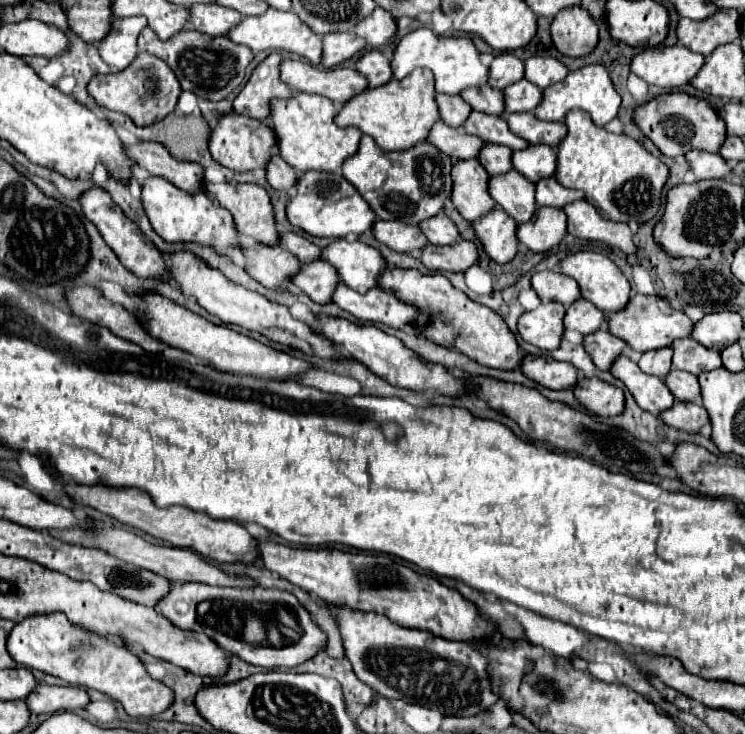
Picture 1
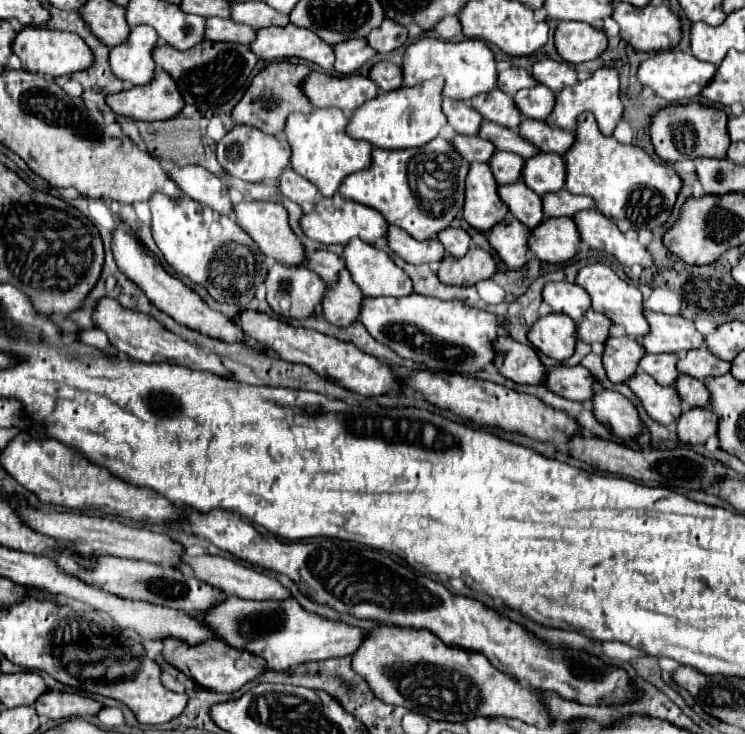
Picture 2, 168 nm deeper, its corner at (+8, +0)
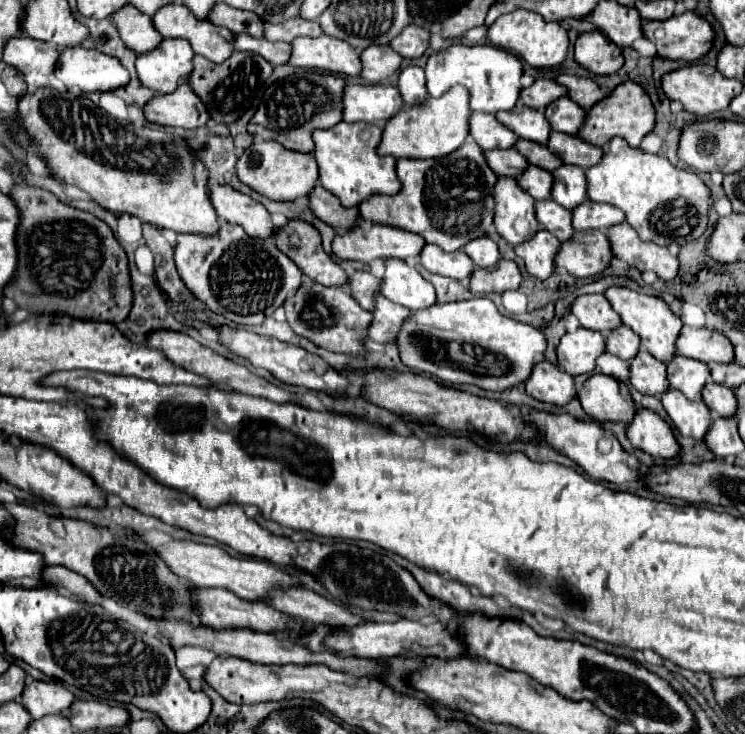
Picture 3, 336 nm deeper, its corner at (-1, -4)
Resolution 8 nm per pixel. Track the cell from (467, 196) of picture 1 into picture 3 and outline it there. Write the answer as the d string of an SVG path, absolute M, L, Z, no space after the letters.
M499 176L495 188L495 226L501 238L511 246L519 246L529 240L537 230L539 222L535 218L535 200L519 188L515 180Z

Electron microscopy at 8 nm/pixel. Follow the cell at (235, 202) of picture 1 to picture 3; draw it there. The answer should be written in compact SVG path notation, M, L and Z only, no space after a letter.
M291 222L279 230L275 246L285 252L299 270L323 286L347 286L349 278L323 250L319 230L309 222Z

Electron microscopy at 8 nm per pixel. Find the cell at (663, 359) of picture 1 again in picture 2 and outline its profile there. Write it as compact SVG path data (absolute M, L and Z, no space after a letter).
M646 354L640 360L638 370L650 374L662 386L672 386L678 376L676 360L678 360L676 354Z

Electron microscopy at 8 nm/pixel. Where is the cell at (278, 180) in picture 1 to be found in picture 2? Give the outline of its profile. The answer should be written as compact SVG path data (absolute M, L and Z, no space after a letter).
M286 168L280 174L278 190L282 196L290 198L296 204L314 204L320 198L318 188L310 180L304 180L300 174L292 172L292 168Z

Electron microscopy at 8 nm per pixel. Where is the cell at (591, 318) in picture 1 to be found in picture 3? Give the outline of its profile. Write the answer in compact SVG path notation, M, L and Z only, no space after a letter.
M621 326L617 328L617 332L607 334L607 352L619 356L625 362L633 360L639 348L641 348L641 338L635 332L631 332L627 326Z

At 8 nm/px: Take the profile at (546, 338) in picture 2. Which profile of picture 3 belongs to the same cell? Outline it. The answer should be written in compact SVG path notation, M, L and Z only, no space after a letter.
M587 328L567 332L557 348L559 366L563 366L565 372L571 376L591 374L597 366L597 358L603 352L605 352L603 334Z

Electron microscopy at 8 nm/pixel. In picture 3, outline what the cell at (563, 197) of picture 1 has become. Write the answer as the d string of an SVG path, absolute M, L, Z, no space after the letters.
M587 200L581 208L573 210L573 228L575 230L607 230L625 220L625 214L619 208L609 204L597 204Z

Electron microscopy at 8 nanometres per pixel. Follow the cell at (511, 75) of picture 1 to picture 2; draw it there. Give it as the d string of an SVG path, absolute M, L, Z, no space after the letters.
M508 68L508 70L502 70L498 72L498 88L506 94L516 94L520 88L530 88L530 86L536 86L536 80L532 80L530 72L528 70L522 70L522 68Z

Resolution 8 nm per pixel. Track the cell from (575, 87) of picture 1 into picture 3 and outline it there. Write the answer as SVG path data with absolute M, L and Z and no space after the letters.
M637 82L619 84L601 104L595 104L589 110L589 120L585 120L585 128L581 128L581 138L595 146L605 146L611 138L619 136L629 142L629 146L639 148L641 140L655 128L655 108L649 94Z

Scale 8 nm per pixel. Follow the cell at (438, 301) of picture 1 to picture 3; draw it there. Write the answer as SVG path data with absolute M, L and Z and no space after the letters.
M541 362L533 368L533 376L525 382L525 392L539 402L555 406L565 406L577 396L573 376L549 362Z

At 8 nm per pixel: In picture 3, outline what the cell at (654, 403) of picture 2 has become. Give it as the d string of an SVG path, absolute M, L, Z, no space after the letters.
M677 390L665 392L661 396L661 402L681 436L691 436L695 440L705 438L713 422L711 410L705 408L705 402L691 402Z

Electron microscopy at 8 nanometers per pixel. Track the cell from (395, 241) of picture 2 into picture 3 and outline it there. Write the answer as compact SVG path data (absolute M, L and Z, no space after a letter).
M427 244L425 252L421 252L421 264L439 276L453 280L467 280L473 274L473 260L465 252L443 252L441 248Z

